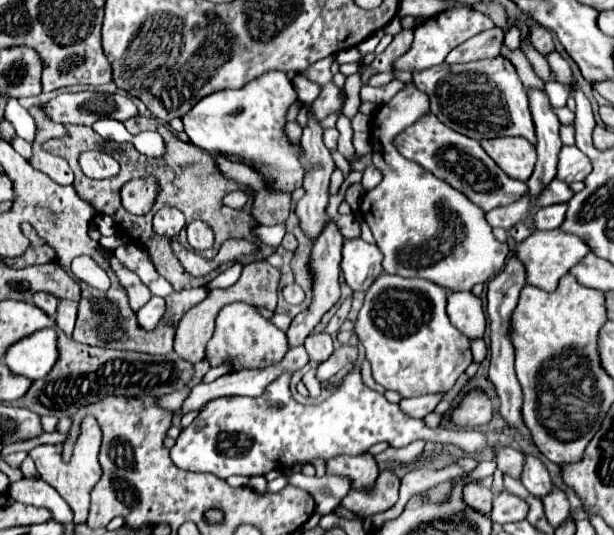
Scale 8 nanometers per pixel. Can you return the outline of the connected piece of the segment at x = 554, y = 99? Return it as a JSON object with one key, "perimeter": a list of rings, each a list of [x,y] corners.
{"perimeter":[[[553,80],[553,82],[549,82],[549,84],[545,86],[545,92],[549,94],[553,108],[563,108],[563,106],[567,104],[569,92],[563,88],[563,84],[557,84],[557,82]]]}

